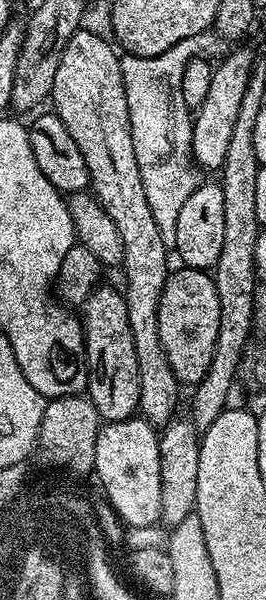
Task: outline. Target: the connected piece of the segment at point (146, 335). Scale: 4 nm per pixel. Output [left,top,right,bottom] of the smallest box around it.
[51,30,179,426]

